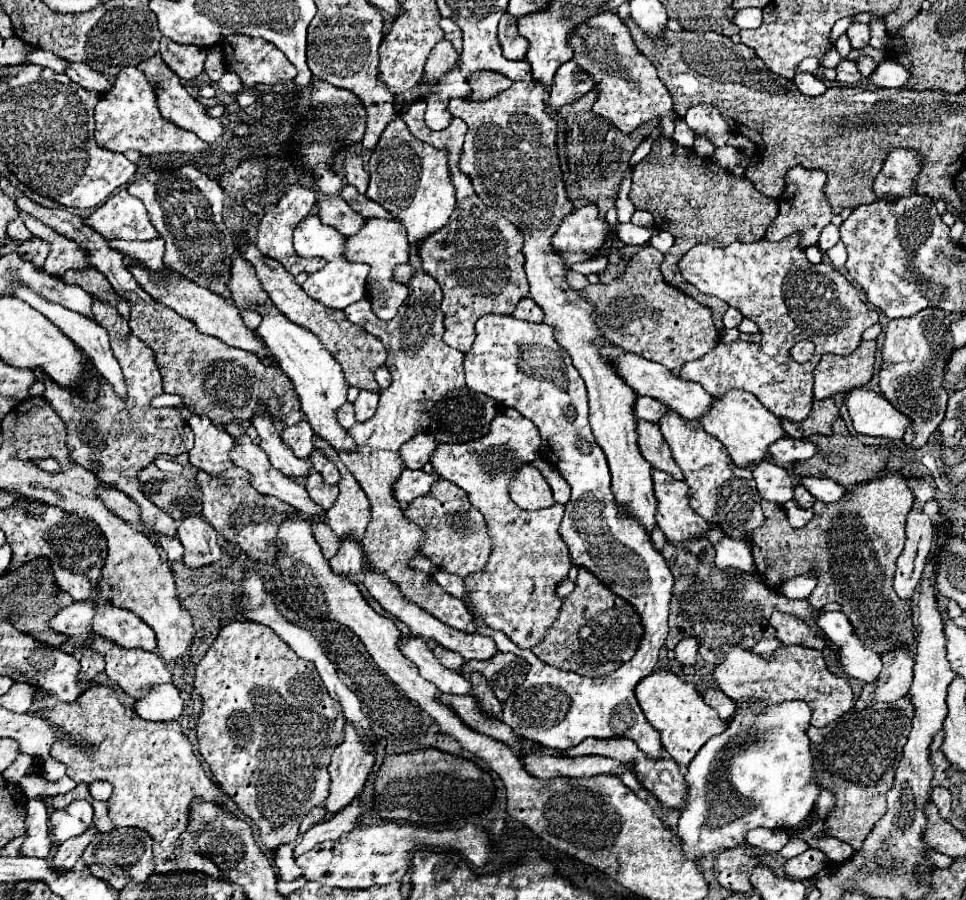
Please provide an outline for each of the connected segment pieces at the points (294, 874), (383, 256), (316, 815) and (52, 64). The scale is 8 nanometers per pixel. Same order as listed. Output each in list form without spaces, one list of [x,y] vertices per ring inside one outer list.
[[[297,841],[279,845],[279,847],[275,849],[275,855],[273,855],[273,861],[275,861],[277,869],[279,869],[279,875],[281,875],[281,879],[285,879],[285,881],[297,879],[297,877],[301,875],[299,867],[297,867],[297,863],[295,863],[295,859],[293,859],[293,849],[295,849],[295,845],[297,845]]]
[[[367,219],[363,225],[363,231],[359,235],[347,237],[347,259],[369,263],[371,275],[367,277],[367,299],[379,319],[393,319],[397,315],[399,305],[407,299],[409,289],[403,283],[395,283],[393,269],[401,263],[409,261],[409,241],[407,231],[399,221],[387,221],[387,219]]]
[[[315,807],[315,809],[311,809],[307,815],[305,815],[305,819],[301,821],[301,827],[299,827],[299,831],[301,833],[305,833],[311,825],[315,825],[315,823],[321,823],[325,819],[325,811],[323,811],[323,807]]]
[[[37,49],[27,61],[29,63],[37,63],[37,65],[45,65],[45,67],[57,71],[57,73],[65,73],[67,67],[69,67],[69,61],[67,59],[61,59],[61,57],[53,55],[53,53],[47,53],[43,49]]]

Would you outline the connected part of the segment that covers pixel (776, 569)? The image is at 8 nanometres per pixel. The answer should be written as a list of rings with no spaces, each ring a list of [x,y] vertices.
[[[883,475],[879,479],[873,479],[871,483],[859,485],[847,493],[847,499],[841,499],[839,503],[815,503],[813,505],[813,519],[801,527],[793,529],[787,521],[785,509],[777,503],[761,501],[765,521],[757,529],[753,529],[749,535],[751,553],[755,559],[757,573],[761,575],[763,583],[769,589],[777,589],[785,579],[797,577],[801,571],[815,571],[819,581],[817,587],[811,593],[811,605],[815,609],[823,609],[823,603],[837,601],[843,605],[843,613],[847,615],[849,623],[853,625],[857,637],[865,647],[873,649],[875,653],[887,653],[893,649],[907,647],[913,655],[917,649],[917,637],[915,637],[915,623],[913,623],[913,599],[899,599],[899,595],[893,589],[893,573],[895,573],[895,561],[903,551],[905,545],[905,523],[907,515],[913,507],[913,493],[907,487],[905,479],[901,475]]]

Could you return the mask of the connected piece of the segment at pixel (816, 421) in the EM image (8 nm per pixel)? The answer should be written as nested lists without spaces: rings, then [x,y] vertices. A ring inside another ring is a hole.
[[[823,399],[819,403],[813,403],[813,409],[809,413],[809,417],[801,423],[791,423],[787,419],[783,419],[783,429],[787,431],[789,437],[795,439],[803,439],[815,433],[821,435],[833,435],[833,421],[839,417],[839,407],[835,405],[833,399]]]

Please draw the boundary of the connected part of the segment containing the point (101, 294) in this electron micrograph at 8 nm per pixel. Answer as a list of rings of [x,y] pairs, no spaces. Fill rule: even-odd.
[[[85,267],[85,269],[71,269],[63,275],[63,279],[67,283],[73,283],[73,285],[79,285],[83,287],[87,293],[91,295],[97,295],[99,299],[103,299],[105,303],[111,303],[125,319],[127,319],[127,313],[129,313],[129,307],[127,303],[123,303],[123,299],[113,291],[111,283],[107,281],[107,277],[95,269],[95,267]]]

